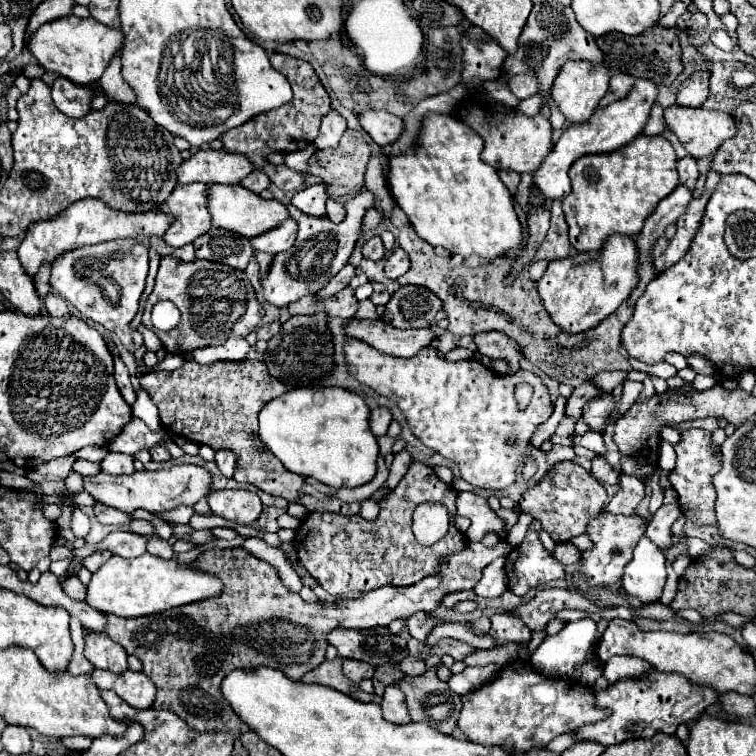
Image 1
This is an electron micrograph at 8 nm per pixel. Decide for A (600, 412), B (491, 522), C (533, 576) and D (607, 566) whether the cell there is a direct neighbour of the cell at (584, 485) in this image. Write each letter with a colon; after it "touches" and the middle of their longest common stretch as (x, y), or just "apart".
A: apart
B: apart
C: touches (539, 521)
D: touches (590, 519)

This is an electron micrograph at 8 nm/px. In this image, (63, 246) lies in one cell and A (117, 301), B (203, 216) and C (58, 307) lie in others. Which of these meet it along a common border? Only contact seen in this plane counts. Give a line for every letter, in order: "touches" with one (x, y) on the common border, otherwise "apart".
A: touches (95, 244)
B: touches (170, 223)
C: apart

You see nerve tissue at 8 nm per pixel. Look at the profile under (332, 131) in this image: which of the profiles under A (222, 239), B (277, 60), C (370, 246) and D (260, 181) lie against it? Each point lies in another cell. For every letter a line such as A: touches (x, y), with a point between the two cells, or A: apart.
A: apart
B: touches (319, 125)
C: apart
D: apart

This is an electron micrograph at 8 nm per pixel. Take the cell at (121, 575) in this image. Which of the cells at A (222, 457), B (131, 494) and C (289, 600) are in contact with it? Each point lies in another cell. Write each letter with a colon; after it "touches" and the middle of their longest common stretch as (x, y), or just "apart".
A: apart
B: apart
C: touches (183, 604)

